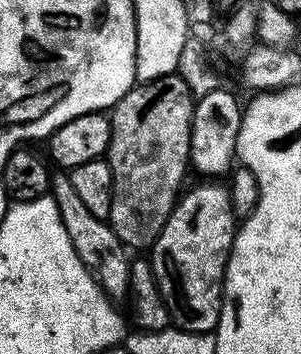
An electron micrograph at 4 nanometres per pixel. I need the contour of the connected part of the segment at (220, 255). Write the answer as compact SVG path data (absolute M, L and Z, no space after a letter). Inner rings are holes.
M226 184L199 185L186 193L187 190L172 204L161 235L150 246L149 260L174 324L186 333L211 333L219 326L219 316L223 310L223 283L227 258L231 255L231 245L237 232L237 218L231 210L231 195Z

